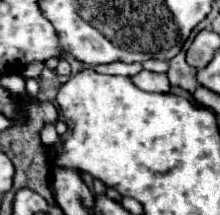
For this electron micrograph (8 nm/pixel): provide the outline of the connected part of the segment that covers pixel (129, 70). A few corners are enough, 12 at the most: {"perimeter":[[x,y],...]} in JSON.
{"perimeter":[[112,62],[94,66],[98,74],[134,76],[142,64]]}

